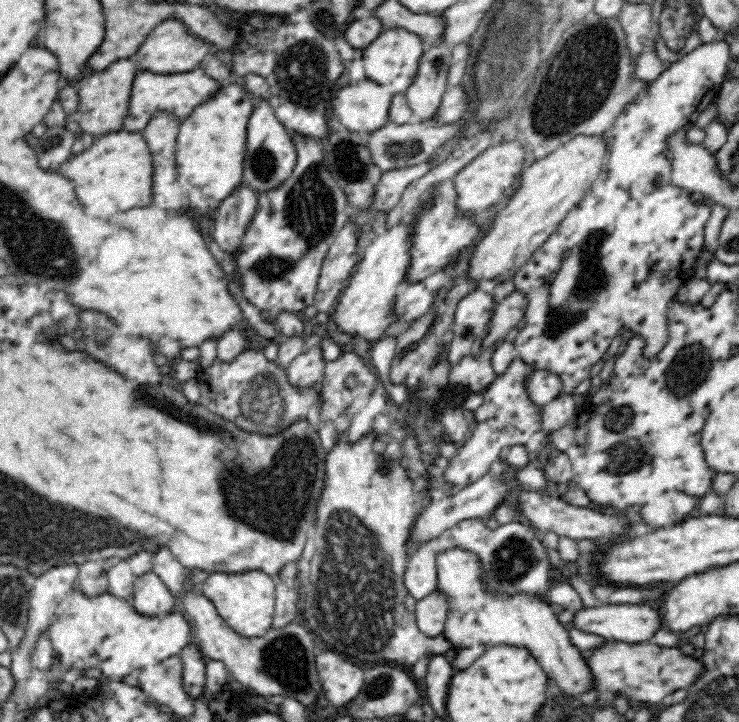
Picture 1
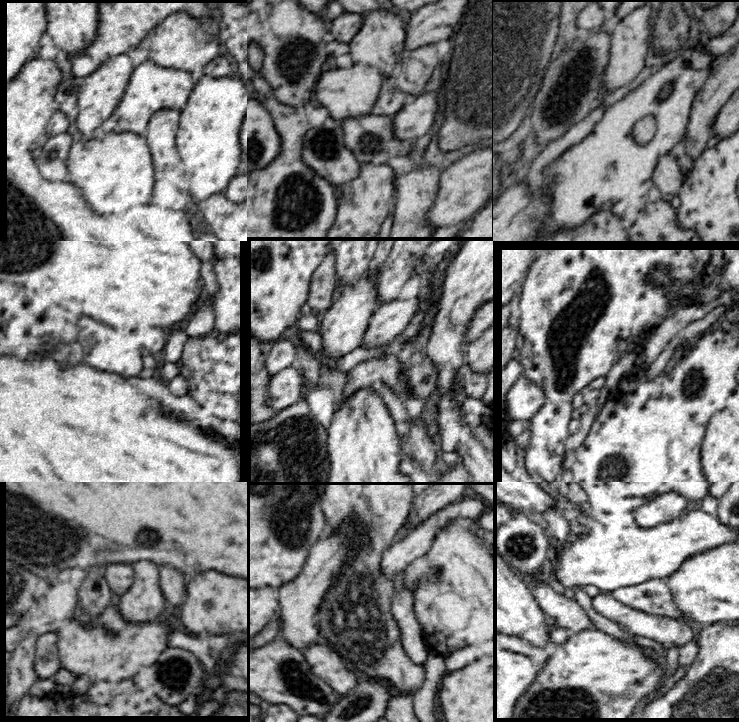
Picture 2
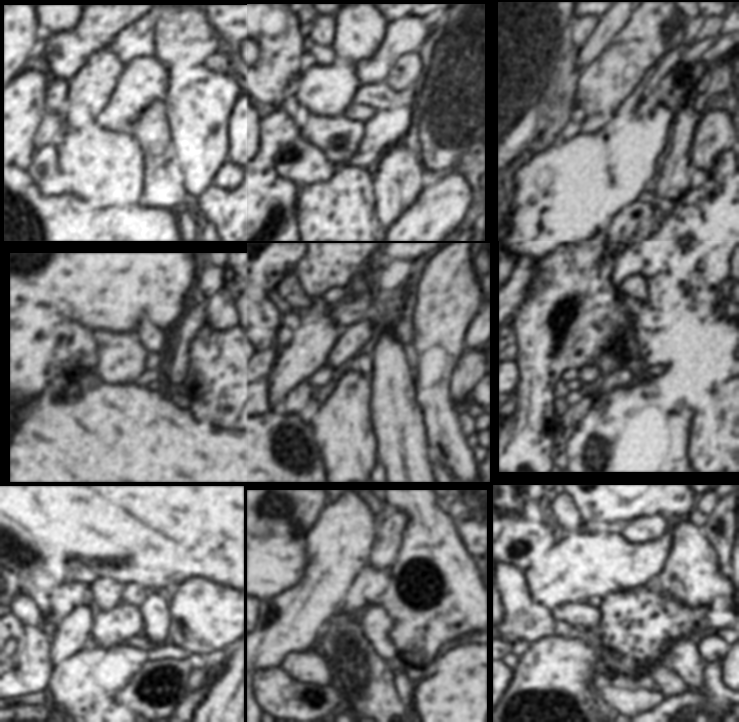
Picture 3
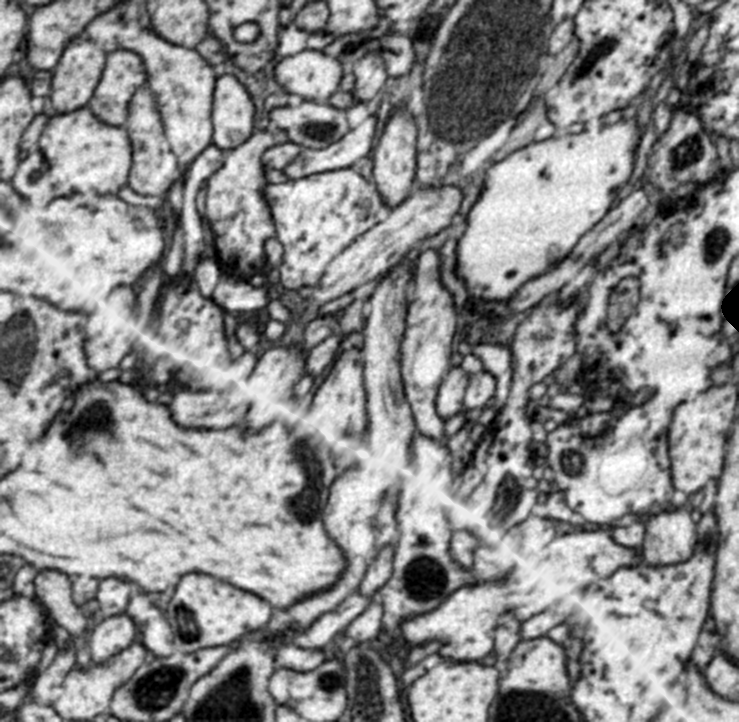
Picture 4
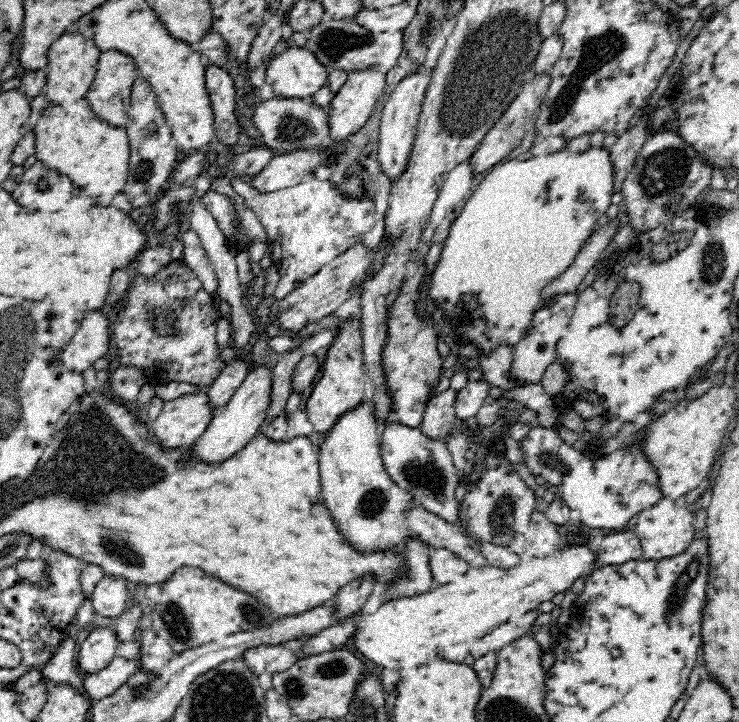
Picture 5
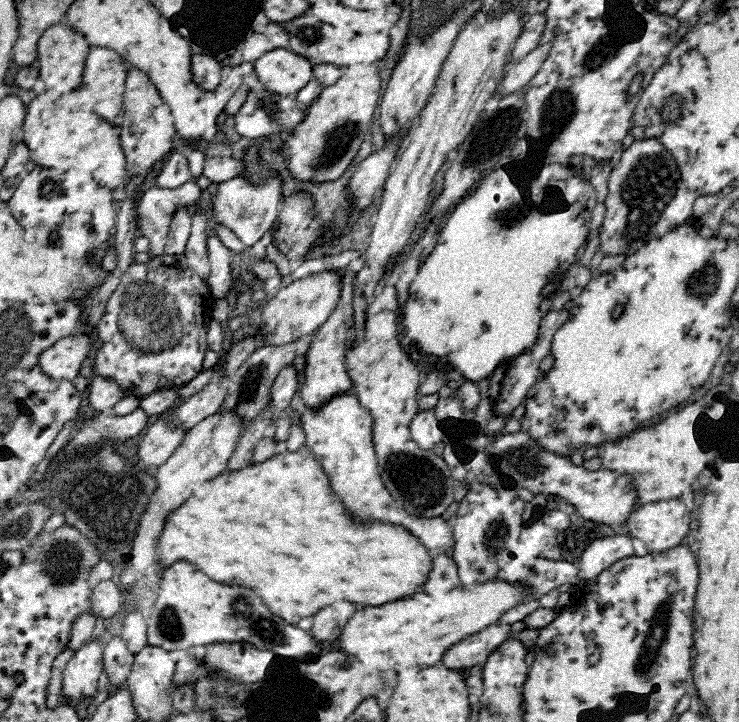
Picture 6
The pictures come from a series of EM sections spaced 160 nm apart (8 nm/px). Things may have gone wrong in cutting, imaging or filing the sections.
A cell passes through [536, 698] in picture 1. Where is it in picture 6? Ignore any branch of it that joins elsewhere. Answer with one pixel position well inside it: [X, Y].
[428, 714]

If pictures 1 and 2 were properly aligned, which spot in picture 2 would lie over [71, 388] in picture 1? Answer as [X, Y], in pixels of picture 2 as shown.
[64, 388]

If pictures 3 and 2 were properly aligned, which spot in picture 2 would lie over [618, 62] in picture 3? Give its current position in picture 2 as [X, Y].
[612, 61]

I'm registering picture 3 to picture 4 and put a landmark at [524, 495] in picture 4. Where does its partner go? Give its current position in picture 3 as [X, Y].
[527, 500]

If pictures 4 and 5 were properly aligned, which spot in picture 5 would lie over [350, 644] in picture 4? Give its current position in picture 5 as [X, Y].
[347, 641]

